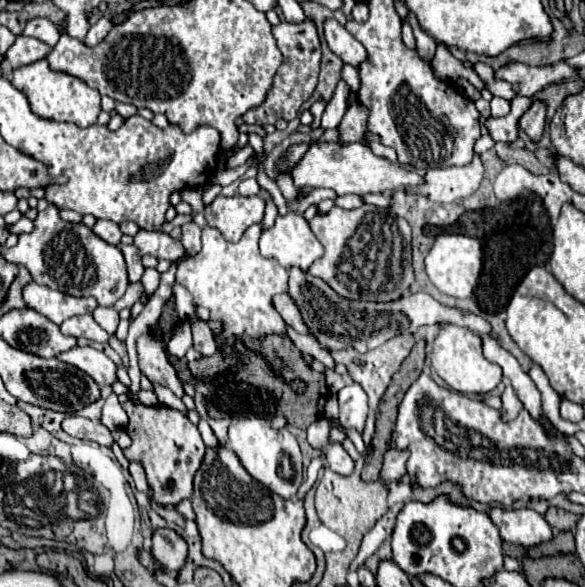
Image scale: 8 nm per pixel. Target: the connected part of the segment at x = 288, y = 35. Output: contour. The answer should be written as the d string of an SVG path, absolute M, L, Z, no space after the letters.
M309 17L297 25L281 21L279 25L273 27L273 37L277 41L277 49L283 55L283 63L273 77L273 85L265 101L257 109L249 109L249 113L243 115L243 121L247 125L265 125L265 123L275 125L277 119L285 119L285 121L295 119L299 107L309 99L309 95L313 93L317 85L319 63L321 63L321 43L319 43L315 23Z

